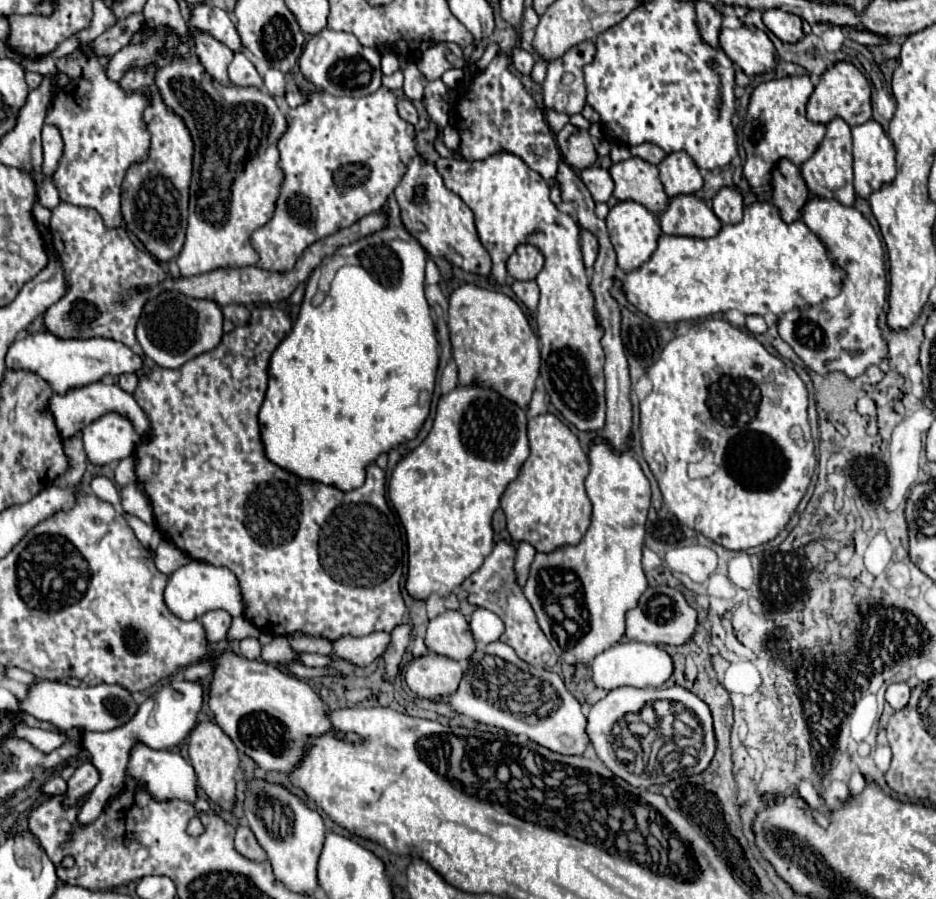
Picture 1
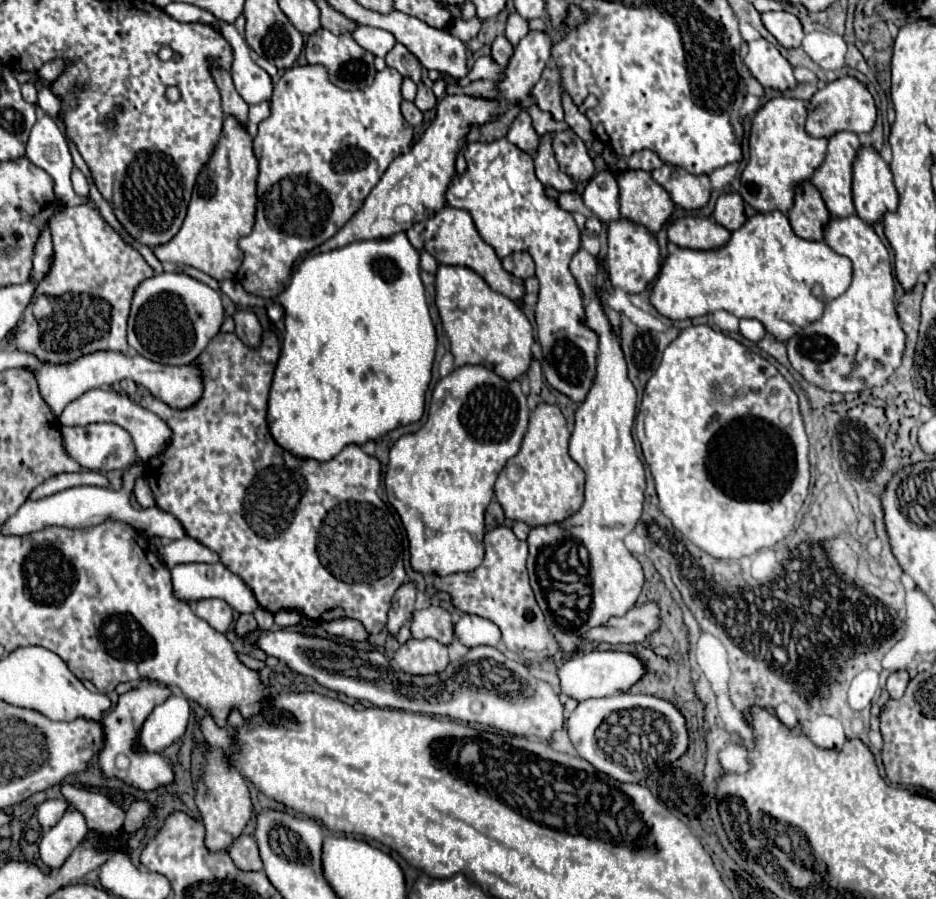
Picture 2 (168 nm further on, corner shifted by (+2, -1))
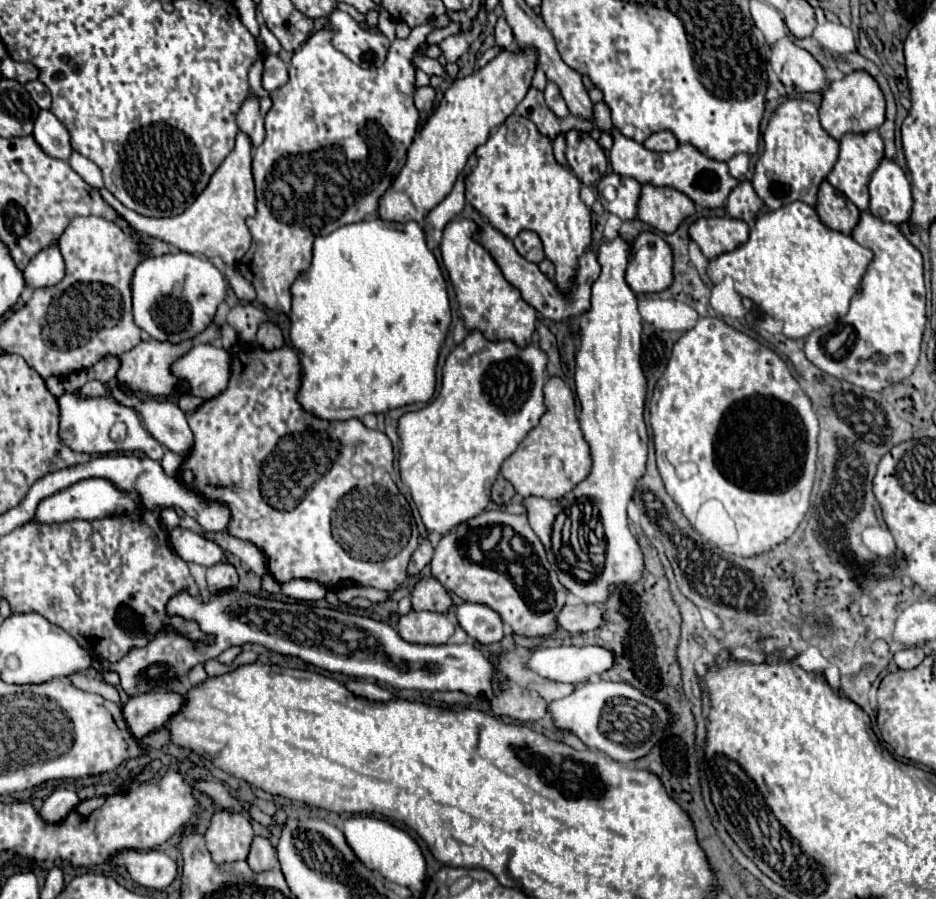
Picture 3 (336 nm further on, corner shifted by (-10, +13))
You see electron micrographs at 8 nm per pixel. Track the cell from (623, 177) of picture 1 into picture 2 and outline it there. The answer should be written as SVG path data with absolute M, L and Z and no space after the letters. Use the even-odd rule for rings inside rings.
M628 170L618 176L620 186L620 214L634 222L642 224L650 234L656 234L672 216L674 202L656 184L650 172Z

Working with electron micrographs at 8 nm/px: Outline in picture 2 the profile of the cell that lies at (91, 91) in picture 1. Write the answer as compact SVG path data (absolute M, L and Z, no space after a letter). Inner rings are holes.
M78 168L72 170L72 188L74 188L74 192L80 198L86 198L88 196L88 180L86 180L86 176Z

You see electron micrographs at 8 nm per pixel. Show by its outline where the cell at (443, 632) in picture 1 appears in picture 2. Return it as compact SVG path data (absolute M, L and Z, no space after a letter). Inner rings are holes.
M428 606L414 610L410 624L412 638L434 638L440 644L450 644L454 640L454 626L450 614L440 606Z

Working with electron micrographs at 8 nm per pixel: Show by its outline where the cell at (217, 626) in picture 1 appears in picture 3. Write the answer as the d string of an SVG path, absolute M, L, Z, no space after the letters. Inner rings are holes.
M216 564L206 570L206 584L210 594L222 594L224 590L238 588L238 574L232 564Z

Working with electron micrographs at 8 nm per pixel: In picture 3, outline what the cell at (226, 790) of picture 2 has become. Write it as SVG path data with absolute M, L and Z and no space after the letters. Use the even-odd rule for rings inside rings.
M224 808L214 812L206 830L206 846L218 864L246 860L252 838L254 830L250 818L242 812L228 812Z

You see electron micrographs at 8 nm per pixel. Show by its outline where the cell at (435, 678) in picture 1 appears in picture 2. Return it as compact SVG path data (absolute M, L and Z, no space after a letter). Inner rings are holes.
M410 638L406 644L402 644L394 652L392 662L404 672L432 674L432 672L442 672L448 666L450 658L448 658L446 646L436 642L436 640L432 640L432 638L414 640L414 638Z

